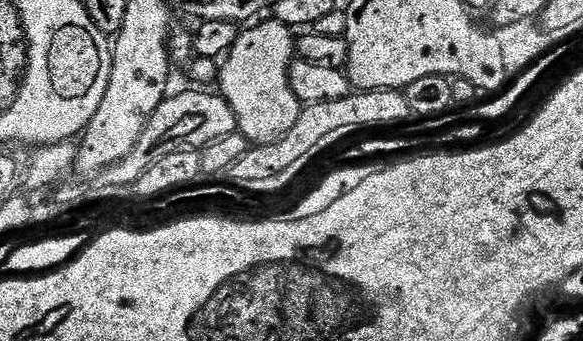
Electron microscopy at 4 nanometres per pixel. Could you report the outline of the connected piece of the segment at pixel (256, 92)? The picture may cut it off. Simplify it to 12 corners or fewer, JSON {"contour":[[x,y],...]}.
{"contour":[[294,30],[238,32],[219,65],[220,96],[250,146],[295,127]]}

